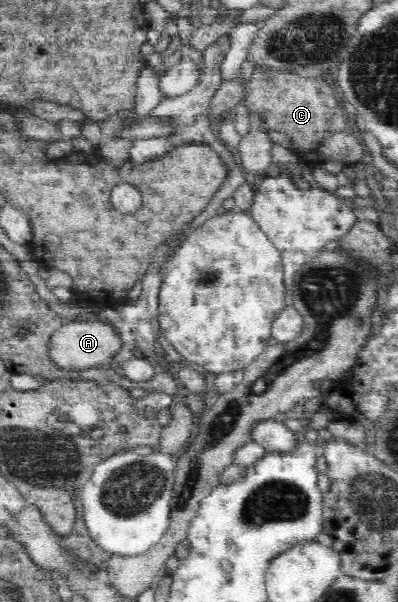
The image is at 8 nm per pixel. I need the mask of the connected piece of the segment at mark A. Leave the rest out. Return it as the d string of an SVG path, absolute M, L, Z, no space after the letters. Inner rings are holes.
M101 319L93 322L64 323L50 339L50 357L57 366L67 370L83 370L105 364L122 348L123 338L119 336L118 330L113 330L109 324L103 324Z

